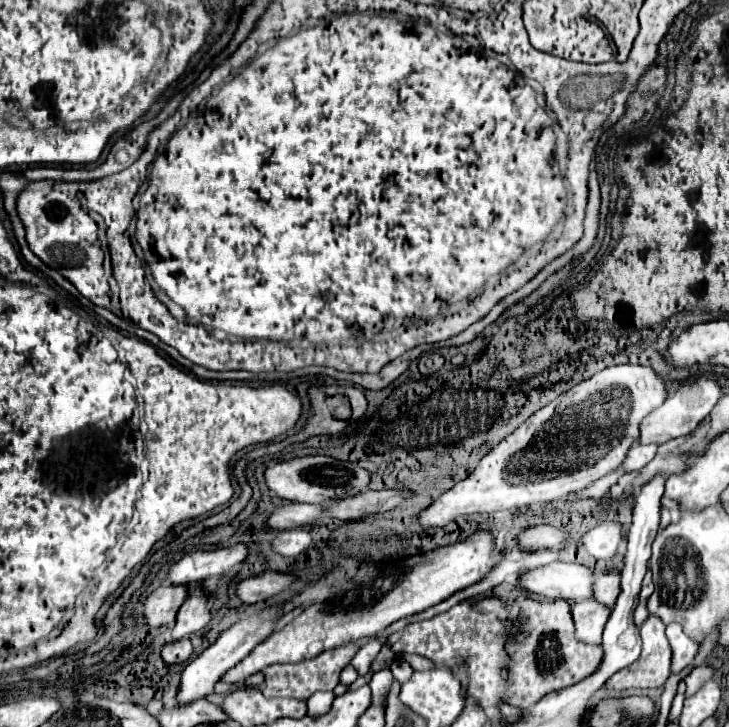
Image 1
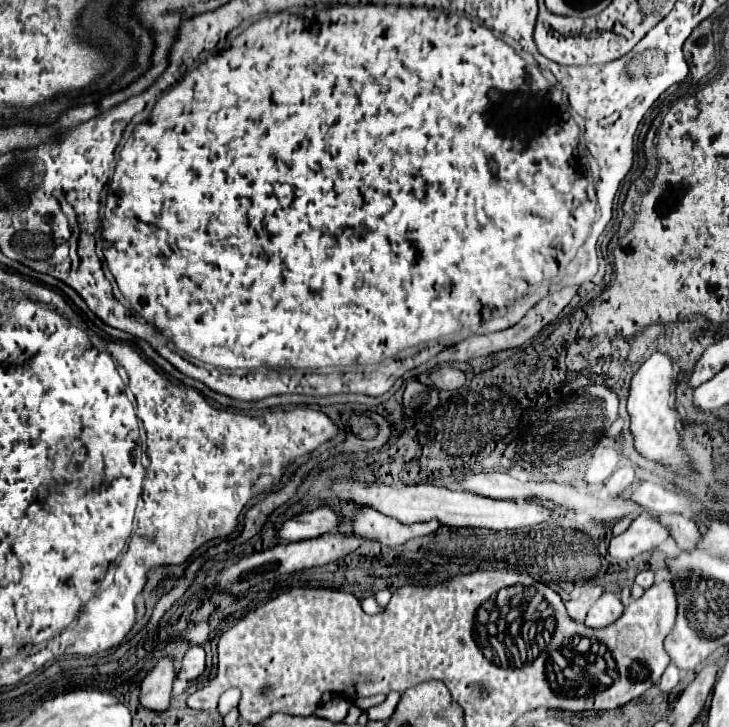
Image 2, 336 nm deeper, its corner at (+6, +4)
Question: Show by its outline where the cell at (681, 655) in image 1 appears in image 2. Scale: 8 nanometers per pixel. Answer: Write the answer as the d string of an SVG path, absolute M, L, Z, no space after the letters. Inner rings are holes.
M668 665L668 669L664 671L664 675L662 675L658 687L660 687L660 691L670 693L670 691L678 685L678 681L680 681L680 671L678 671L674 665Z

